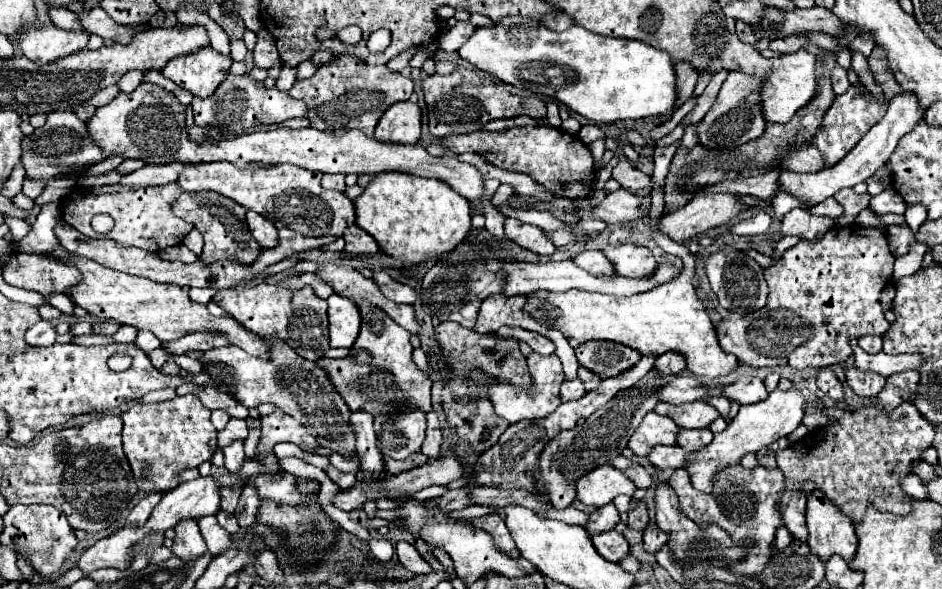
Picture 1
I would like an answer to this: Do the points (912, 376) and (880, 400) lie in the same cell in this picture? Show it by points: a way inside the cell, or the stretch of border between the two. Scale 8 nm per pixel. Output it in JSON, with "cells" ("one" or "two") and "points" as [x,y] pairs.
{"cells":"one","points":[[889,385]]}

